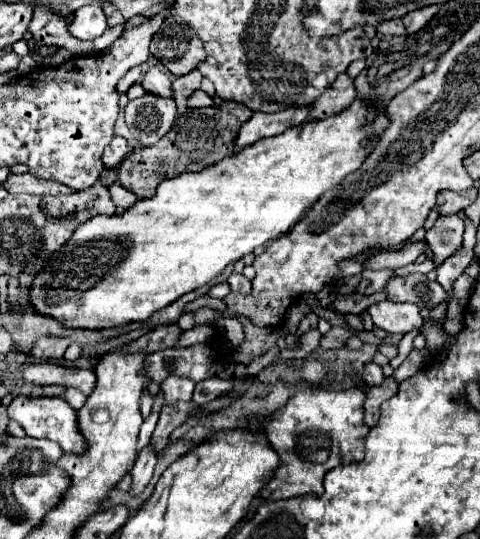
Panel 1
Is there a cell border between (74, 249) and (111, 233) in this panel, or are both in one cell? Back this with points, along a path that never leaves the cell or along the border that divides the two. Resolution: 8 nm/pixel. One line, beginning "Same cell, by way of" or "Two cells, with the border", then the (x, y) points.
Same cell, by way of (81, 236)

